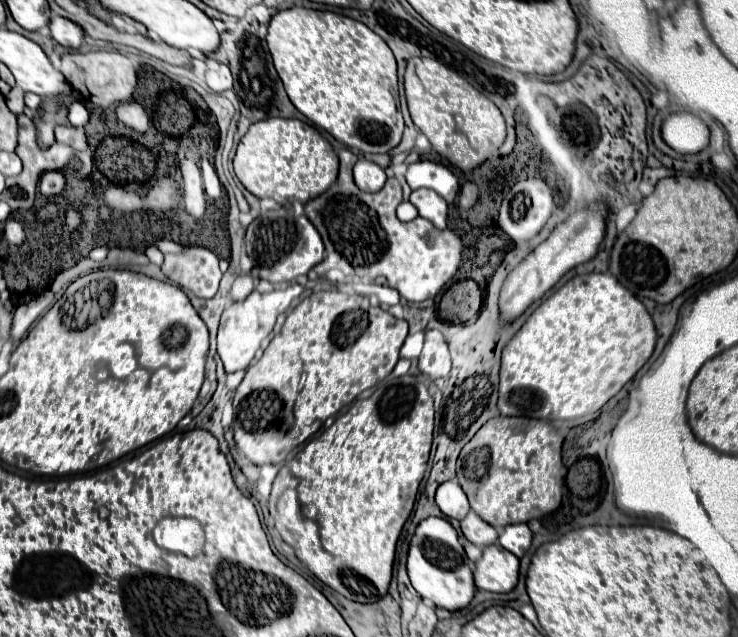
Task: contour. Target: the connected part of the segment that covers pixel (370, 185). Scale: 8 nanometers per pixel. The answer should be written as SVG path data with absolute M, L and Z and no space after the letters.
M359 160L353 168L353 178L359 190L363 192L379 192L387 180L381 166L369 160Z

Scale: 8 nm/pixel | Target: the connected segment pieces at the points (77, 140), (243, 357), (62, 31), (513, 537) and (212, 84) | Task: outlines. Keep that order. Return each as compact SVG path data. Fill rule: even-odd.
M57 126L57 128L55 128L55 140L71 146L73 150L87 150L87 142L85 142L85 132L83 132L83 128ZM59 128L61 128L61 138L57 136L57 130L59 130Z
M289 284L285 290L273 290L267 294L261 294L253 290L245 300L233 302L223 314L221 314L221 324L219 324L219 334L217 334L217 352L223 360L225 372L237 372L245 370L249 362L255 358L261 342L271 334L275 320L279 314L283 314L295 298L299 298L303 292L303 286L299 284Z
M53 16L51 18L51 36L61 44L61 46L67 46L67 48L81 48L83 40L85 40L85 30L63 18L63 16Z
M511 524L511 526L505 526L503 532L499 534L499 544L513 552L517 558L523 558L523 554L529 550L531 546L531 530L527 524Z
M219 64L217 68L211 68L205 72L205 82L213 92L225 92L233 88L233 76L231 70L225 64Z

